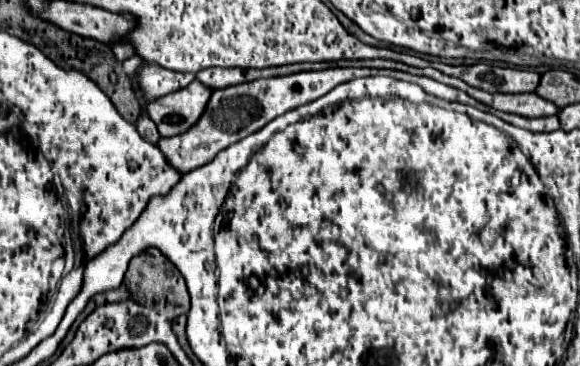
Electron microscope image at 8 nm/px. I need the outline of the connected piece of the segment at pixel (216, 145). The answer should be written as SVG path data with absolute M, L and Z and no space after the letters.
M332 67L332 69L324 69L324 71L302 71L302 73L294 73L294 75L284 75L284 77L270 77L270 79L256 79L250 83L240 83L240 85L232 85L226 89L216 89L210 97L210 105L206 107L202 119L196 123L194 129L190 129L186 135L176 135L170 139L160 139L158 147L162 149L162 153L166 155L166 159L180 171L180 173L188 173L192 169L198 169L206 163L210 163L222 149L226 149L228 145L252 135L254 131L262 129L264 125L268 125L272 119L284 115L290 109L296 109L300 105L312 103L318 97L326 95L328 91L332 91L336 85L346 83L354 77L370 77L370 75L388 75L388 77L396 77L402 81L412 81L416 85L420 85L426 93L442 97L446 101L460 101L460 103L468 103L472 107L478 107L482 111L490 111L496 113L500 119L508 121L510 125L528 129L528 131L556 131L560 129L560 121L558 117L538 117L538 119L528 119L528 117L520 117L520 115L512 115L512 113L502 113L502 111L494 111L492 107L476 101L476 99L468 99L466 93L462 93L460 89L442 85L434 79L428 77L414 77L410 73L400 73L400 71L392 71L392 69L352 69L352 67Z

